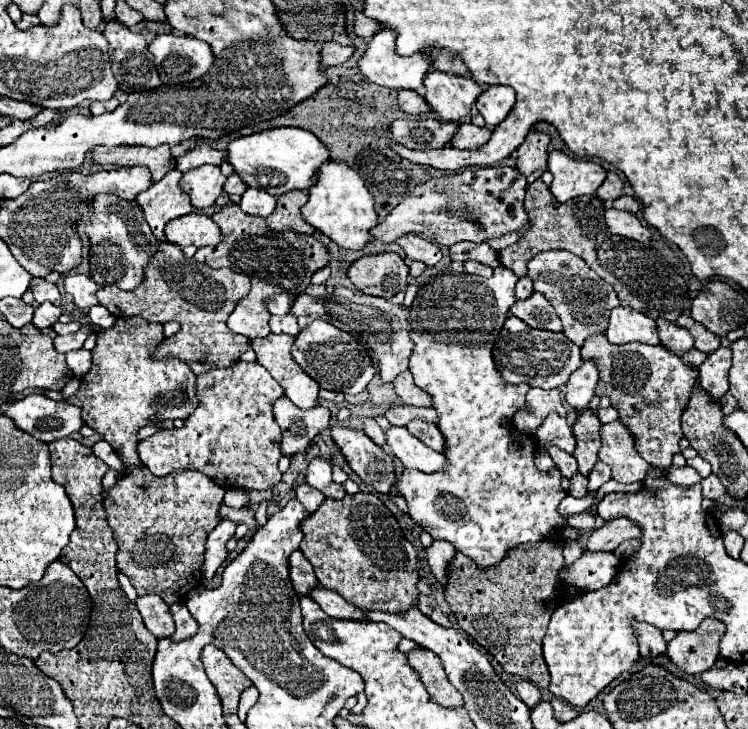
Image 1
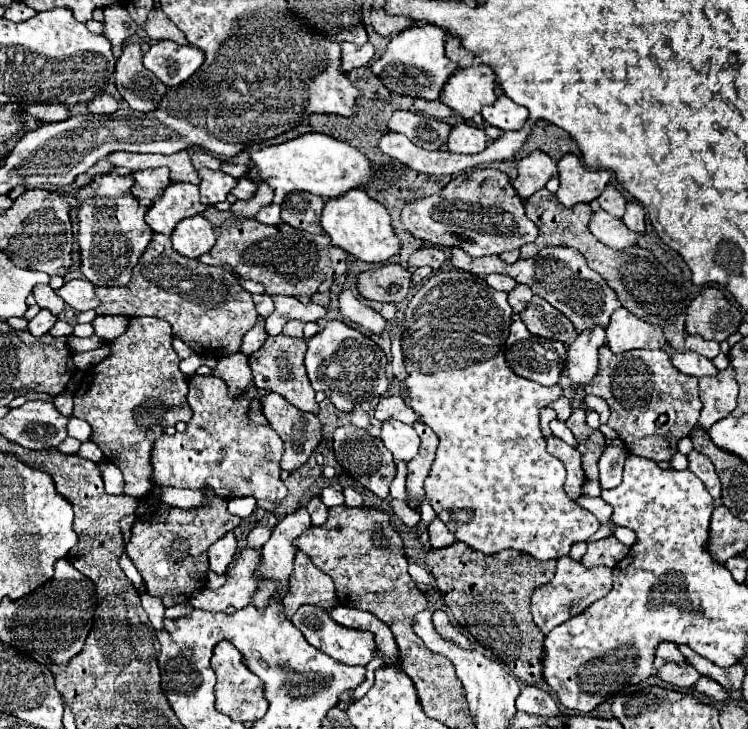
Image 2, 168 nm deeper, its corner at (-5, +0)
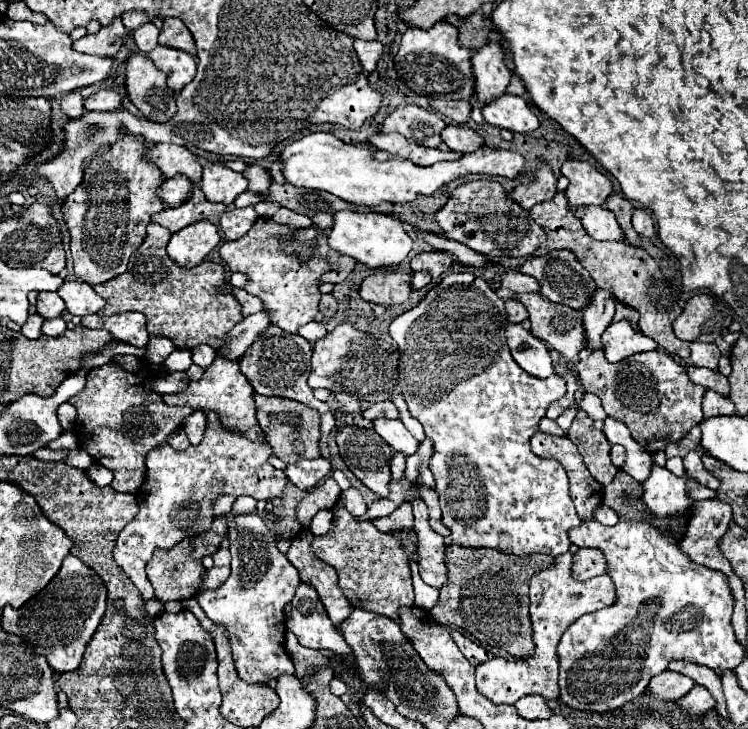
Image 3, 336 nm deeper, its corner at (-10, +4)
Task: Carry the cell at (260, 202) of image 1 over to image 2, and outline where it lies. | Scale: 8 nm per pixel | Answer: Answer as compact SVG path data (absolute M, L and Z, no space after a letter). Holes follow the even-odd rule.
M266 205L260 209L260 213L256 215L256 219L264 225L280 225L282 219L280 219L280 207L278 205Z

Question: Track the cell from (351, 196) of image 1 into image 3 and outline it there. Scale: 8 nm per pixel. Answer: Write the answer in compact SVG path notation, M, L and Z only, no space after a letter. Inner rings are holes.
M337 211L333 215L333 229L329 233L329 247L355 257L359 263L365 263L367 267L387 267L387 265L399 265L411 251L411 237L403 229L403 223L391 215L377 213L377 211Z

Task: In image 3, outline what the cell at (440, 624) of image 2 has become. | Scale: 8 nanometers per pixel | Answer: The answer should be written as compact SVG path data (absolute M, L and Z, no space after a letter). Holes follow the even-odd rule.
M447 627L449 631L451 631L451 637L455 639L455 643L457 643L457 647L461 649L461 653L473 663L473 665L479 665L479 663L483 663L483 661L487 661L487 659L491 659L493 657L493 653L489 653L485 647L481 647L479 643L473 643L471 639L467 639L465 635L461 635L457 629L453 629L453 627Z

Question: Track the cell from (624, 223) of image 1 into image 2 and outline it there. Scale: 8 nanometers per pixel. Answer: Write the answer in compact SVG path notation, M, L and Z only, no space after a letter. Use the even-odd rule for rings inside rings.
M596 211L590 217L588 229L592 231L594 237L598 237L604 245L612 249L624 249L624 247L636 245L638 241L638 235L634 231L630 231L622 221L618 221L606 211Z

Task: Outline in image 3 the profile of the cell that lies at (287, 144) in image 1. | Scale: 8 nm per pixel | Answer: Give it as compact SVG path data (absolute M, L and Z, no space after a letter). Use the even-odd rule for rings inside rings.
M311 133L303 139L287 145L281 155L281 171L285 179L295 187L307 187L307 189L321 189L329 191L349 203L355 205L367 205L377 207L383 201L387 203L405 203L413 201L419 193L431 195L441 185L469 175L469 173L481 173L481 175L493 175L493 177L517 177L525 169L525 159L513 151L495 151L489 147L483 147L479 151L463 155L463 159L453 163L435 163L431 167L419 167L399 155L391 155L387 151L379 149L367 149L363 145L349 145L341 139L337 139L331 133Z

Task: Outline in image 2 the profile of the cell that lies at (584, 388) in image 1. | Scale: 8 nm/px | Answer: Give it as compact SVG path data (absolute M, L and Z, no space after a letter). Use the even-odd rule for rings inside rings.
M596 325L592 329L582 331L568 347L568 377L576 383L576 385L584 385L590 379L594 379L596 375L596 367L598 367L598 349L606 343L606 335L604 335L604 327Z

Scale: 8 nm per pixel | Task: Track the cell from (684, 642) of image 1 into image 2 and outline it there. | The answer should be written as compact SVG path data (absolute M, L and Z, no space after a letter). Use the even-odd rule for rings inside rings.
M666 663L666 667L660 667L656 671L656 677L678 689L690 689L700 679L700 673L692 665L690 671L682 671L682 667L674 667L674 663Z

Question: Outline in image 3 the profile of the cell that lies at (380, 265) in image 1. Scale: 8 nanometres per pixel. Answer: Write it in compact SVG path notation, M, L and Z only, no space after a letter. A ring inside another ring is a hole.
M375 271L361 287L359 295L369 303L381 303L385 307L405 303L411 295L411 275L401 271Z

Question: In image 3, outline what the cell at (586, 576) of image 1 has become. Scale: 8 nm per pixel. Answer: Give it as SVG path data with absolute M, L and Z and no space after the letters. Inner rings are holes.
M565 553L555 557L555 565L545 571L539 571L531 577L529 583L529 599L531 599L531 625L535 629L535 655L519 661L507 661L503 657L493 657L487 663L481 663L477 673L477 691L491 699L491 703L517 703L519 697L529 693L539 693L547 699L559 698L559 664L557 643L565 629L585 613L599 611L615 601L615 585L607 573L593 577L591 581L577 581L571 575L573 555Z

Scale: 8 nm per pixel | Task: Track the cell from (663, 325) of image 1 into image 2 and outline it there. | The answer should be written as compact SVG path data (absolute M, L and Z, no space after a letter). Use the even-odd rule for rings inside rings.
M670 351L672 353L672 363L674 367L690 377L714 377L718 375L718 369L714 367L714 363L710 359L702 359L702 355L694 355L690 351L686 353L678 353L678 351Z

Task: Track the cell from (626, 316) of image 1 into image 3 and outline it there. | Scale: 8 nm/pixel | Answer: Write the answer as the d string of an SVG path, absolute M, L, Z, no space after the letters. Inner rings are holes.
M625 319L609 325L607 331L603 333L603 351L605 351L605 357L609 363L617 363L629 355L635 355L641 351L653 351L657 347L659 345L655 343L655 339L651 339L651 337L643 335L643 331L627 325Z

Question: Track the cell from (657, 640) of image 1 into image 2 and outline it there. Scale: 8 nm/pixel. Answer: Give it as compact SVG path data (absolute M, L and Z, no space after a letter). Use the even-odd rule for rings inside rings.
M662 643L658 645L658 651L656 651L656 661L654 661L654 667L662 667L664 663L678 663L678 665L686 665L686 657L678 651L678 645L674 643Z

